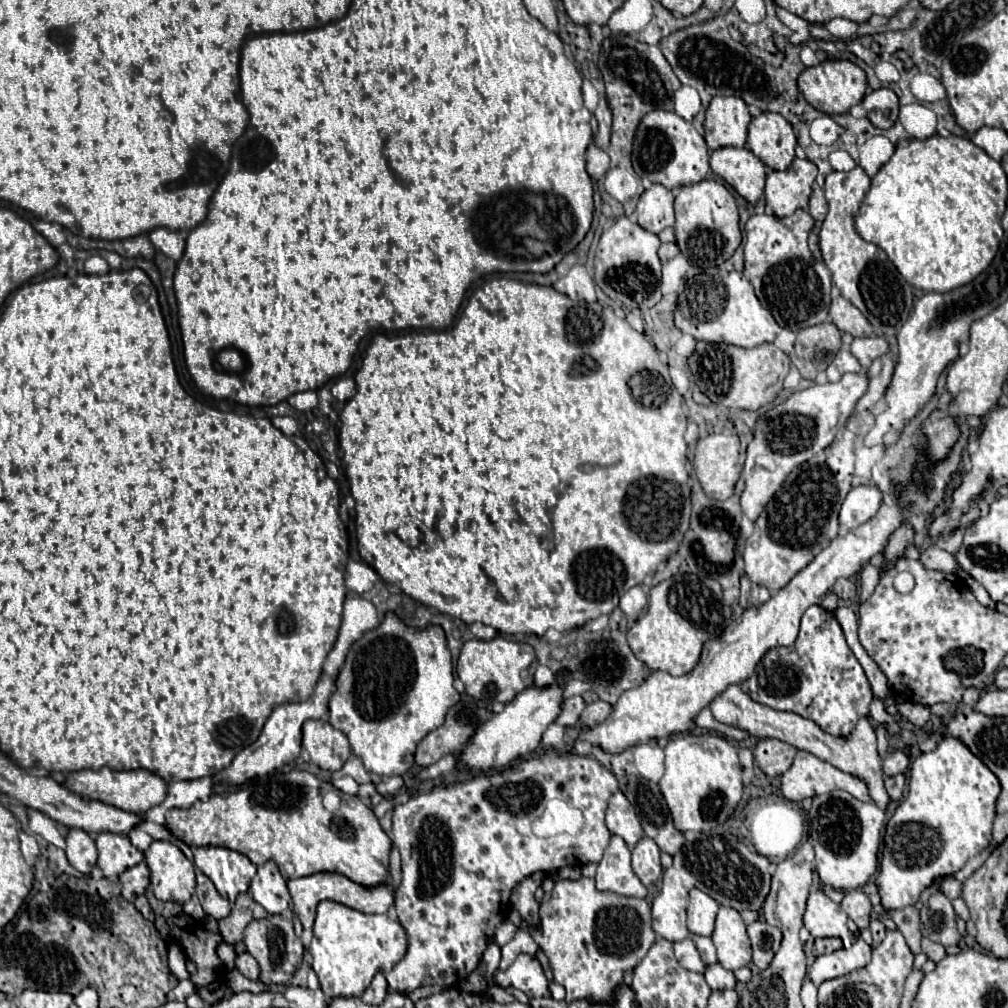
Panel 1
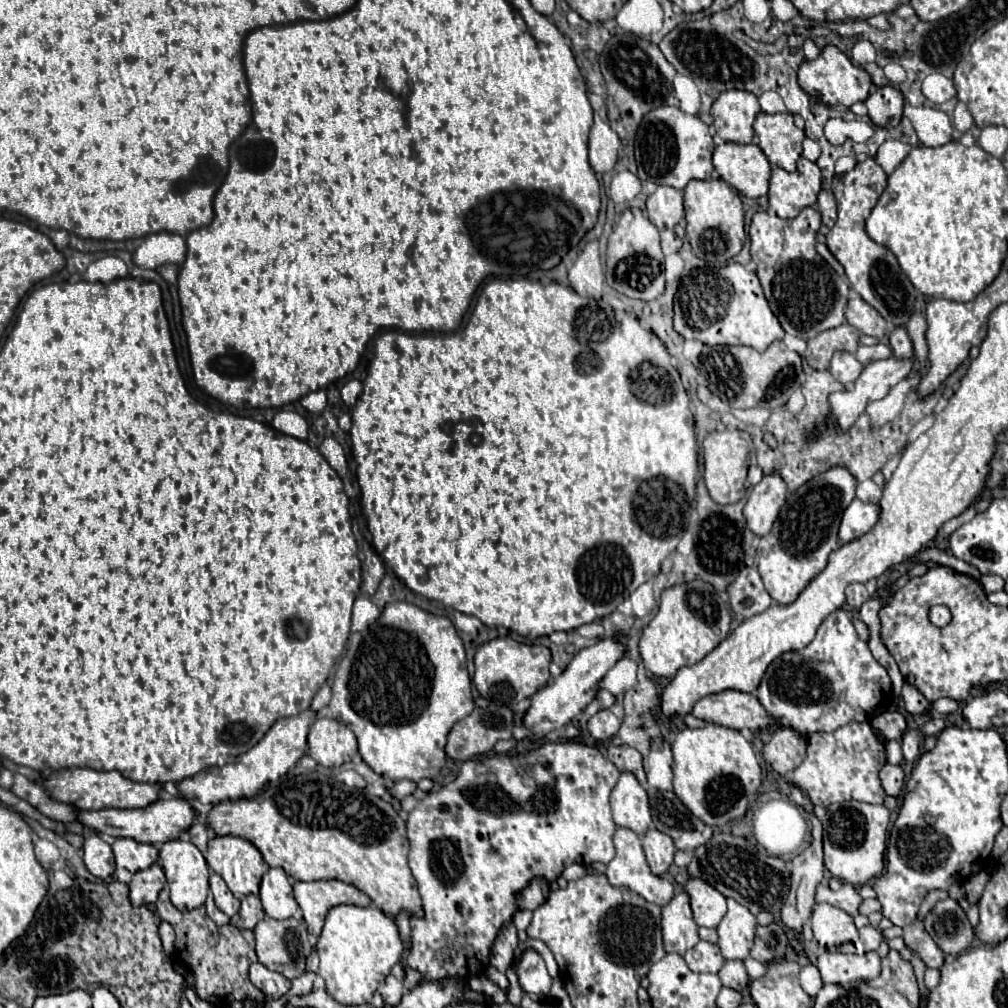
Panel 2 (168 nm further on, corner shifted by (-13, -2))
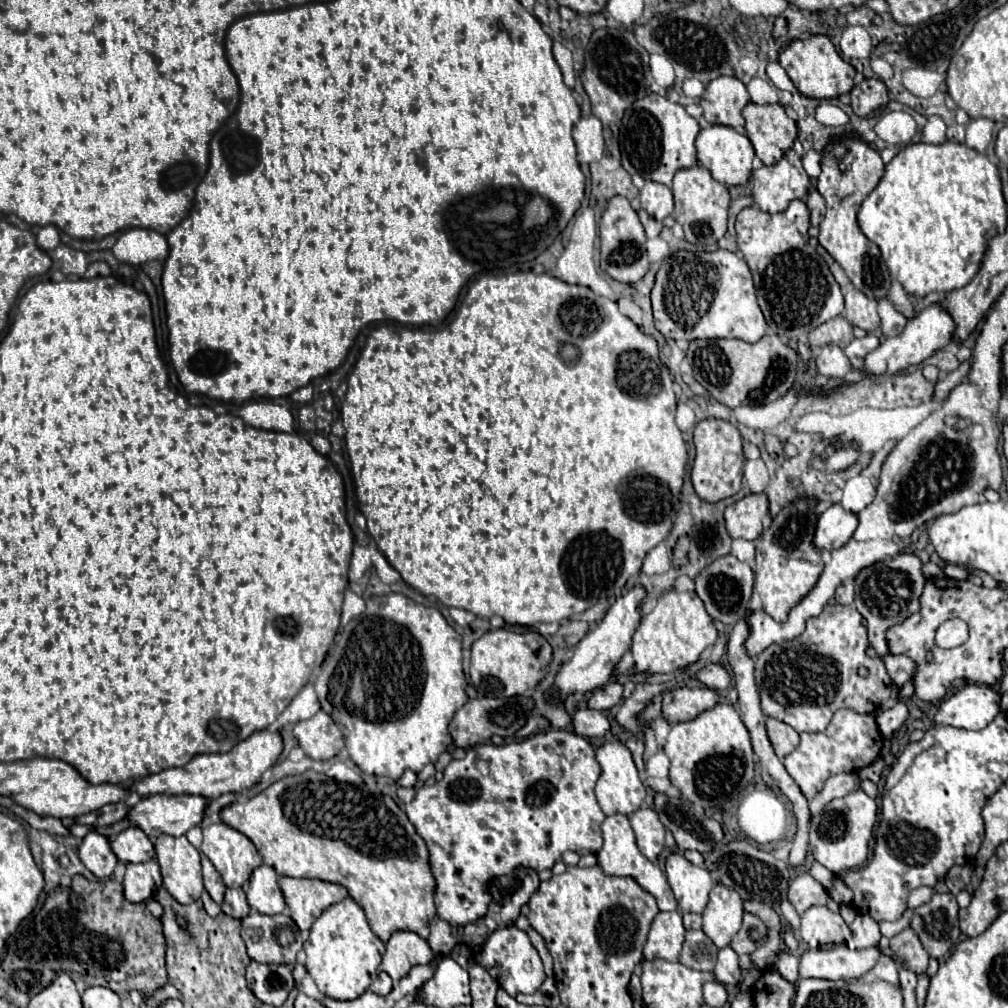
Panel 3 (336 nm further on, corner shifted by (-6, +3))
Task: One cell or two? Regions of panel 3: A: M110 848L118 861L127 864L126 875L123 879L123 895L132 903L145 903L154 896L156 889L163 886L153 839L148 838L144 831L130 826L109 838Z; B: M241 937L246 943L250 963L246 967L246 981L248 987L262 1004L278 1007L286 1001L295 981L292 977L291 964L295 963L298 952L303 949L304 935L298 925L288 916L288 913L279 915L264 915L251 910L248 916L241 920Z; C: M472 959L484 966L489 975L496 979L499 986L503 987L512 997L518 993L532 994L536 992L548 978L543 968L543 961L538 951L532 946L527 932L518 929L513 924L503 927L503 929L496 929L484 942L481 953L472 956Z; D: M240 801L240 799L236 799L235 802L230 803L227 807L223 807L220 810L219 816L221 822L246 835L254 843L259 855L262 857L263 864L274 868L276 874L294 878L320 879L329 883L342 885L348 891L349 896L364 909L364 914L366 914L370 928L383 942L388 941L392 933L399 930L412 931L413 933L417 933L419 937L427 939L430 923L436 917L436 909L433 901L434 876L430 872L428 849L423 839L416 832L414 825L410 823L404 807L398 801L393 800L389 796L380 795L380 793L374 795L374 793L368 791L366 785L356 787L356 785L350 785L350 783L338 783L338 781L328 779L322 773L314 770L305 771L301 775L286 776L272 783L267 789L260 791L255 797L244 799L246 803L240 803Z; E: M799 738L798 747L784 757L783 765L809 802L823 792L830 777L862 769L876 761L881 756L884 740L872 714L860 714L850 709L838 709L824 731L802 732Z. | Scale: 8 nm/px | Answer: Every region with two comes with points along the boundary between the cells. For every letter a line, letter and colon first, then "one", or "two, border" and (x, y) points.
A: two, border (155, 859), (150, 858), (142, 862), (129, 862), (127, 864)
B: two, border (250, 960), (270, 963), (290, 965)
C: one
D: one
E: one

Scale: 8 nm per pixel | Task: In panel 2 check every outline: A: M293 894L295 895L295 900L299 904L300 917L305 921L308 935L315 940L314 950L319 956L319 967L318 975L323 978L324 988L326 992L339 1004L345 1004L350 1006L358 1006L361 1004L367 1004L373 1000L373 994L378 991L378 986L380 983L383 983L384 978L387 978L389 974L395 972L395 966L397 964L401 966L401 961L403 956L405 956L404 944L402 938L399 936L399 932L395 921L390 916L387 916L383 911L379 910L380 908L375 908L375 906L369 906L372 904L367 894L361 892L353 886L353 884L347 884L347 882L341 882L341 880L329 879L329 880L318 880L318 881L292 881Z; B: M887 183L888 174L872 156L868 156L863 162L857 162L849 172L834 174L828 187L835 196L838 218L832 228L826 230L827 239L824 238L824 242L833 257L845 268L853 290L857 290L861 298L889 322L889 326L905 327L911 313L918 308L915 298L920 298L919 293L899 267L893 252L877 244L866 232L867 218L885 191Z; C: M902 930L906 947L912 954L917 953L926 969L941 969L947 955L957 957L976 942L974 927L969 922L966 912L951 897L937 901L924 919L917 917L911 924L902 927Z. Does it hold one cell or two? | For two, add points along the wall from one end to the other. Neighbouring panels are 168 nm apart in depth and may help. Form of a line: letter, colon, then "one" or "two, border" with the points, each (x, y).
A: two, border (368, 906), (354, 904), (335, 905), (326, 914), (316, 940)
B: one
C: two, border (924, 919), (923, 927), (946, 956)

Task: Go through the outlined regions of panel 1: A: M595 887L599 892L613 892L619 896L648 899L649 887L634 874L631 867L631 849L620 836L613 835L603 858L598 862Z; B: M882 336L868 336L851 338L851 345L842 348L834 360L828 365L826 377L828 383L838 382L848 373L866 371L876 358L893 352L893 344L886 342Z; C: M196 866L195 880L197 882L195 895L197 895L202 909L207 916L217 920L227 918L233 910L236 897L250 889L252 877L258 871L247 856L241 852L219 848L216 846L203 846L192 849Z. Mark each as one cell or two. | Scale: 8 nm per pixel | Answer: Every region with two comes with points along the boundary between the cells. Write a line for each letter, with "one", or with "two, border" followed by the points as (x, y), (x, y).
A: one
B: two, border (847, 346), (857, 361), (866, 369)
C: two, border (196, 871), (201, 871), (223, 897), (233, 902)

